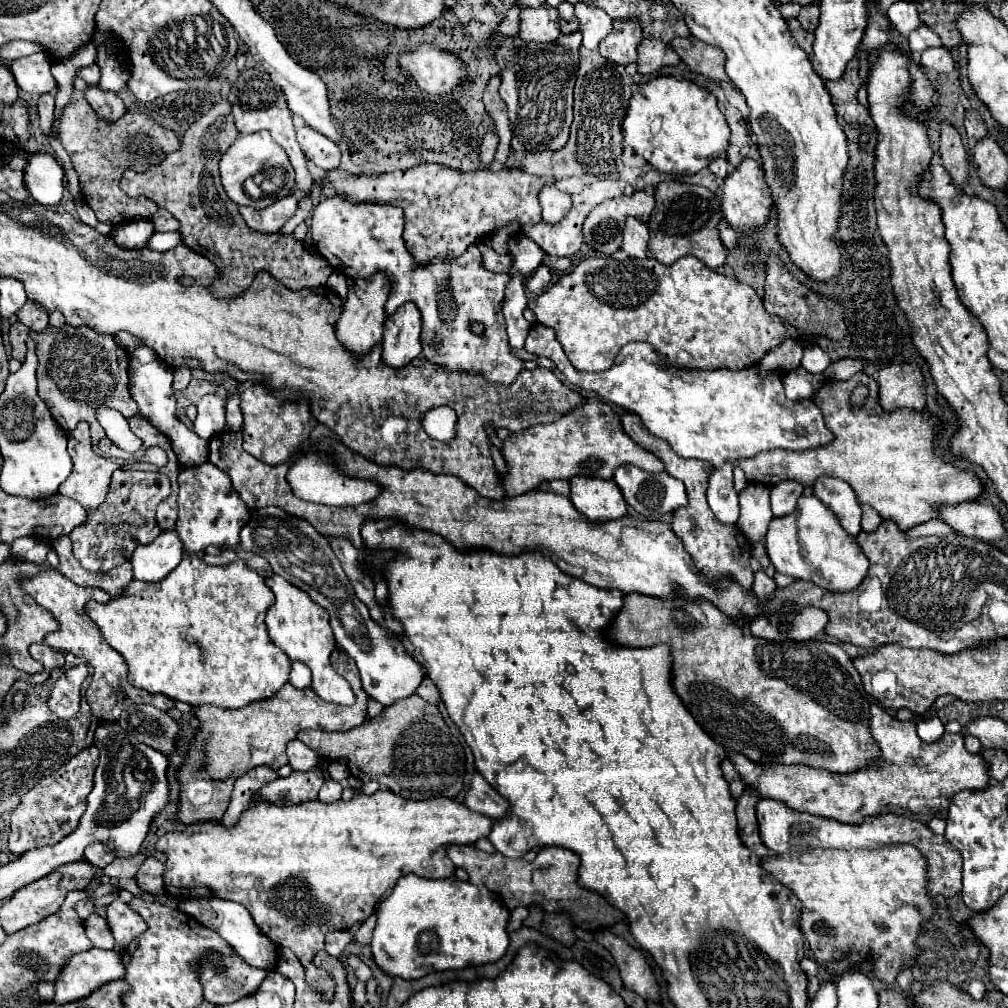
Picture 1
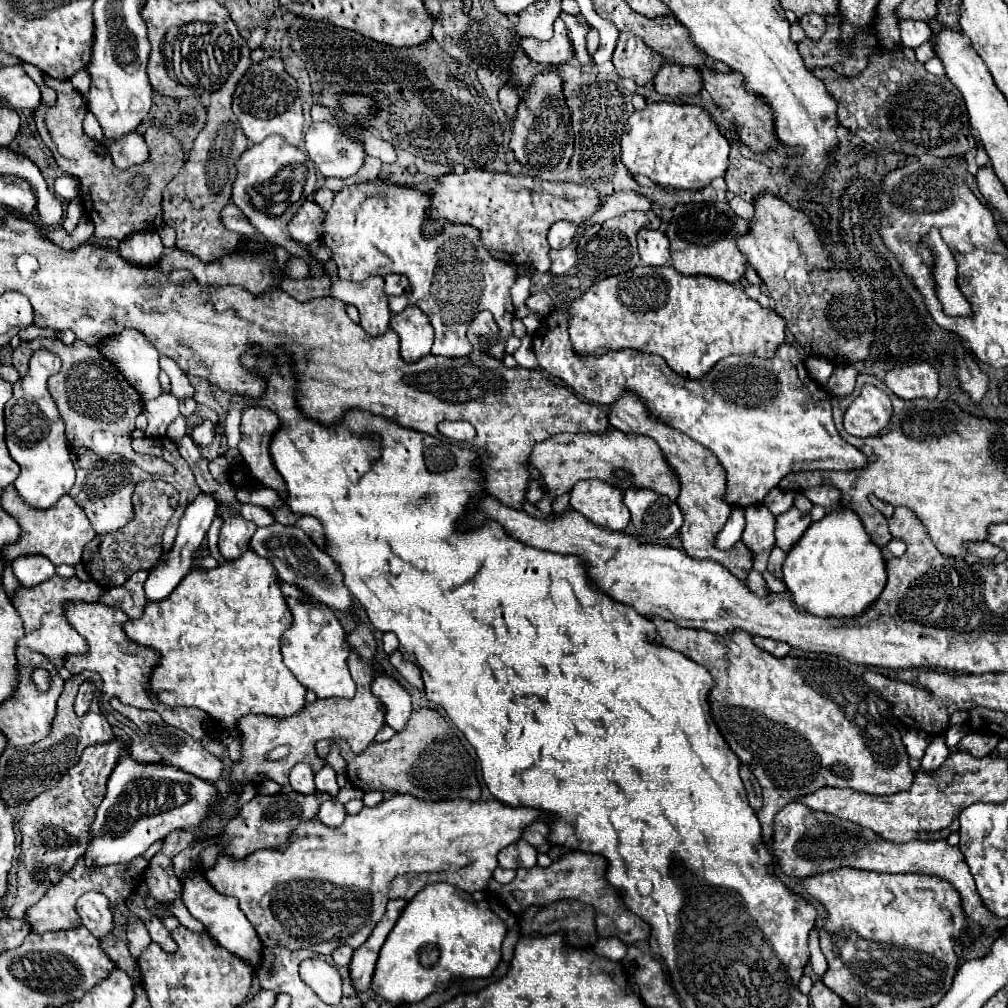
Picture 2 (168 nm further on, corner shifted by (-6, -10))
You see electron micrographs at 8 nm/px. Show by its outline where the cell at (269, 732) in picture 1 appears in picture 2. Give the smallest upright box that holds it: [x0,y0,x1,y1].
[238,652,386,784]

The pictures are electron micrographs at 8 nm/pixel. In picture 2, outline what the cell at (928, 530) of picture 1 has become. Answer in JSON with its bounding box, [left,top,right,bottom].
[970,542,1002,560]

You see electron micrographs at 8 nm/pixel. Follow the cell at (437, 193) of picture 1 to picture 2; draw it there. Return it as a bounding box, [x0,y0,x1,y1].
[424,170,602,272]

